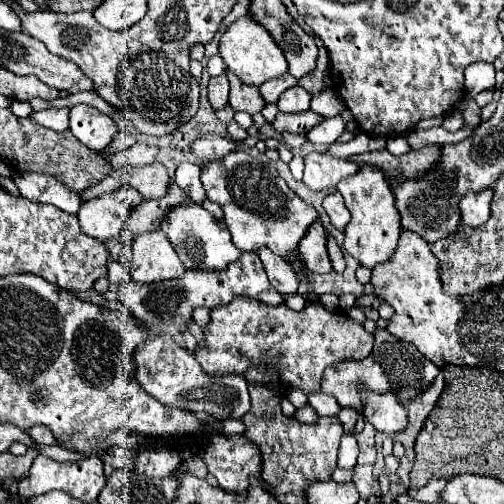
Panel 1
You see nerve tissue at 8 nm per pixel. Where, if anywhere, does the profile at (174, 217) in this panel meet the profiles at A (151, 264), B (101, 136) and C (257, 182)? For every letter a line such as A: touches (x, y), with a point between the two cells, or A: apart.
A: touches (173, 248)
B: apart
C: touches (231, 236)

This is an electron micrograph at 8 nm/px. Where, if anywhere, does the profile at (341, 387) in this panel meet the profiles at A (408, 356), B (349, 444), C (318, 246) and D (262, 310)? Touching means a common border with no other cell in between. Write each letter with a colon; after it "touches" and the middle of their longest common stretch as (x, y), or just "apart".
A: touches (382, 368)
B: apart
C: apart
D: touches (339, 361)

